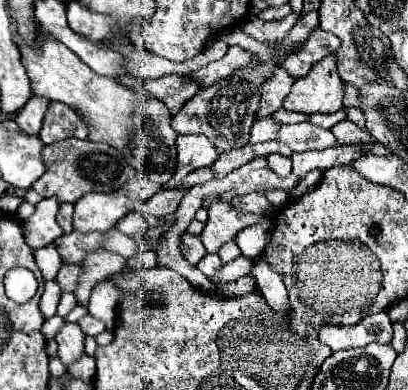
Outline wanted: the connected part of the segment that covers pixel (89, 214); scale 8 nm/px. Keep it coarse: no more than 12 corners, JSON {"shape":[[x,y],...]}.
{"shape":[[138,174],[112,194],[74,204],[78,232],[108,232],[160,190]]}

